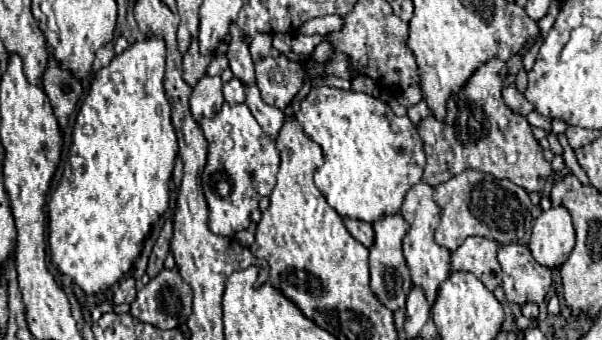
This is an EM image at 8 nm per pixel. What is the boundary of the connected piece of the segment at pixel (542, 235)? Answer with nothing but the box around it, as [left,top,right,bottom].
[528,207,574,269]

